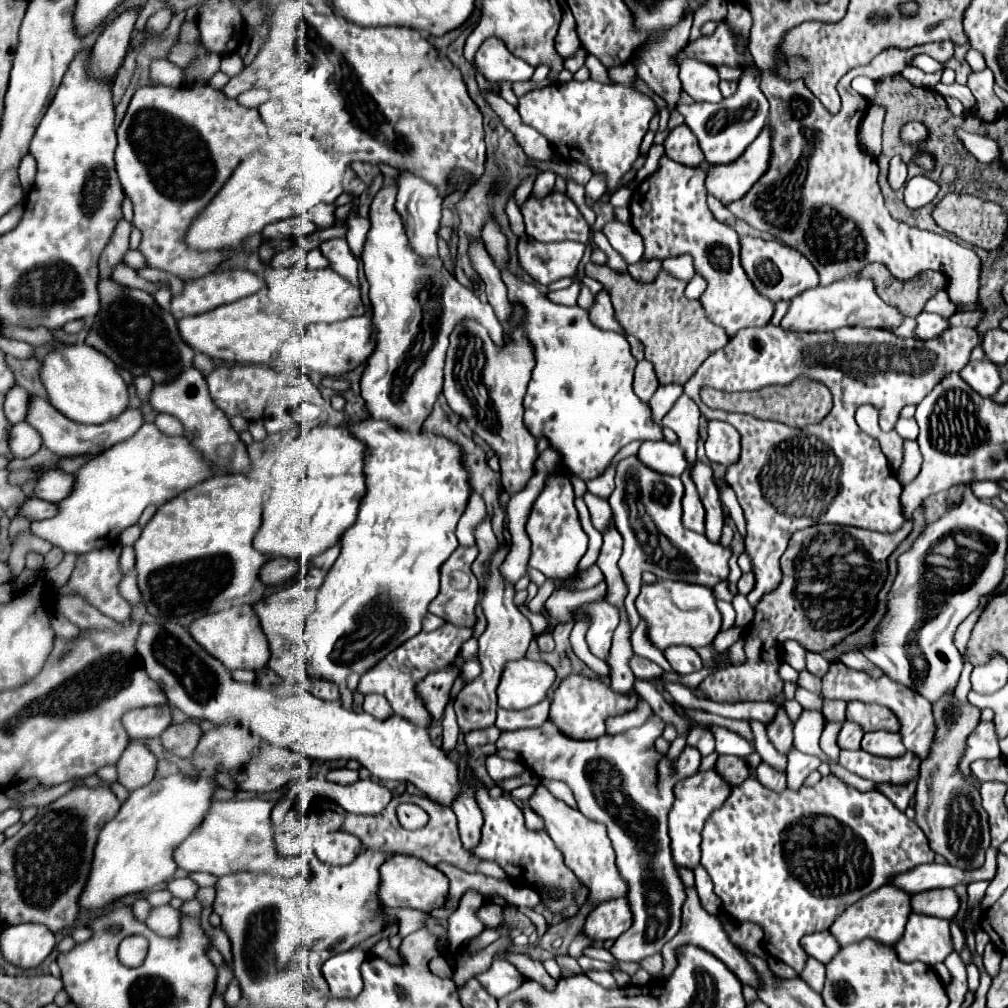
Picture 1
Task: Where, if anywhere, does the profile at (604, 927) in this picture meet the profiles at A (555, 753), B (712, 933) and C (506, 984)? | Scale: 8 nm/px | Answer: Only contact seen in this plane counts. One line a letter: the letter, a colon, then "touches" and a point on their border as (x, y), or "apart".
A: touches (632, 918)
B: apart
C: apart

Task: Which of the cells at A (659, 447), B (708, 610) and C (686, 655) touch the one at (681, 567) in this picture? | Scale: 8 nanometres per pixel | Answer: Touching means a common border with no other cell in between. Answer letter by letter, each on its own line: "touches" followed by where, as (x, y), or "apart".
A: touches (654, 470)
B: touches (686, 581)
C: apart

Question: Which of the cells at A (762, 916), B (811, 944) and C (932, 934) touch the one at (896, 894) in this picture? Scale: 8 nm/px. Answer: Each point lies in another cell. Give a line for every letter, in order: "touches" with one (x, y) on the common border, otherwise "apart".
A: touches (856, 901)
B: touches (834, 937)
C: touches (904, 929)

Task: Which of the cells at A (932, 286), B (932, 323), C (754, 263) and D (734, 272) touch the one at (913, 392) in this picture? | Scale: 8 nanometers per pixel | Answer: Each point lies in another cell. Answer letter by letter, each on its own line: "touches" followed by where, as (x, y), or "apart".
A: touches (879, 295)
B: touches (934, 337)
C: touches (803, 291)
D: touches (756, 326)

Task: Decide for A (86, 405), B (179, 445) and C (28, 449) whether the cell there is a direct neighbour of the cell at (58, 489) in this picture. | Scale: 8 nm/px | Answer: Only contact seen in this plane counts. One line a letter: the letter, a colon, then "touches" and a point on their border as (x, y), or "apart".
A: apart
B: touches (71, 490)
C: apart

